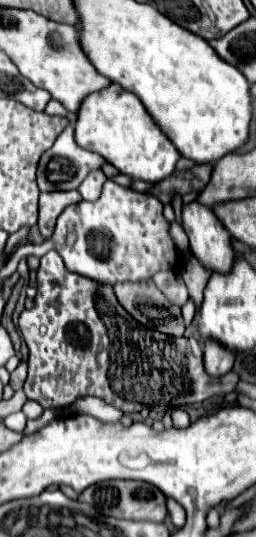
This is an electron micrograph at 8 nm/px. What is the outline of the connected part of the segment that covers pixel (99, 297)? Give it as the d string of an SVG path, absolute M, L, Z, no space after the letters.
M52 251L40 259L38 295L34 299L34 309L22 311L18 327L30 349L24 393L28 395L28 399L38 401L44 409L68 407L80 395L94 395L124 413L134 413L152 405L174 409L182 405L200 403L214 395L236 391L236 373L230 371L226 377L214 379L204 371L202 347L196 339L192 343L186 337L164 337L164 333L156 333L154 329L140 325L116 301L116 295L110 285L100 285L96 281L92 283L92 279L66 271L62 257Z

